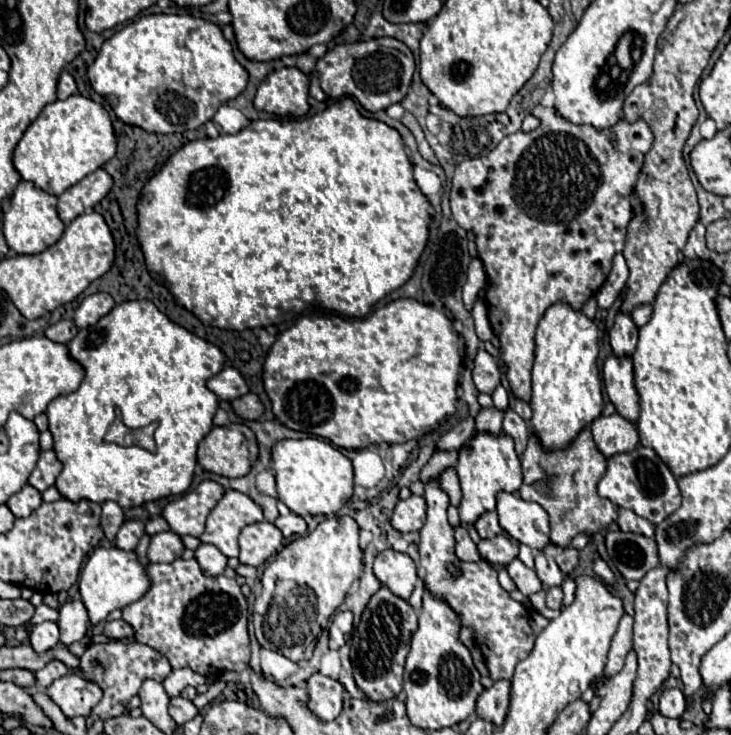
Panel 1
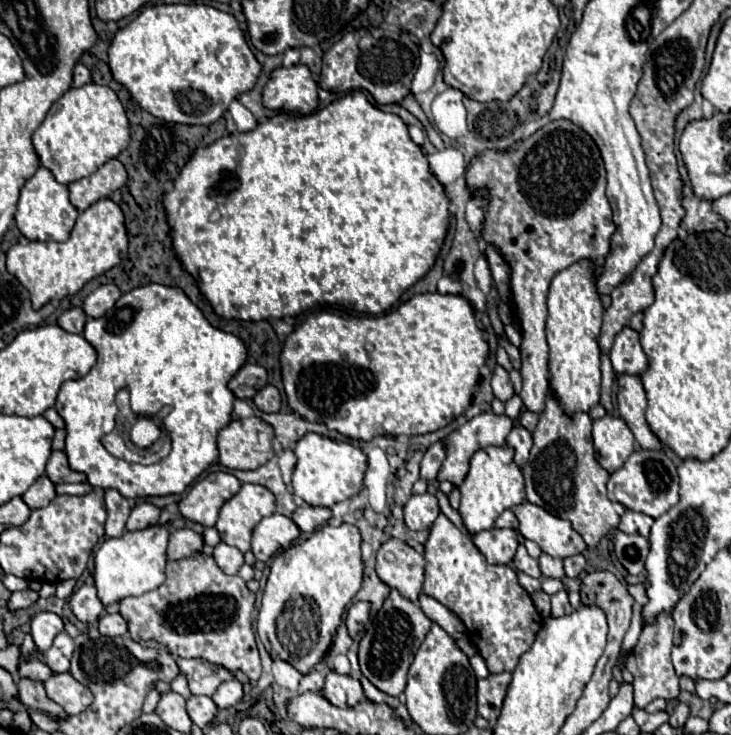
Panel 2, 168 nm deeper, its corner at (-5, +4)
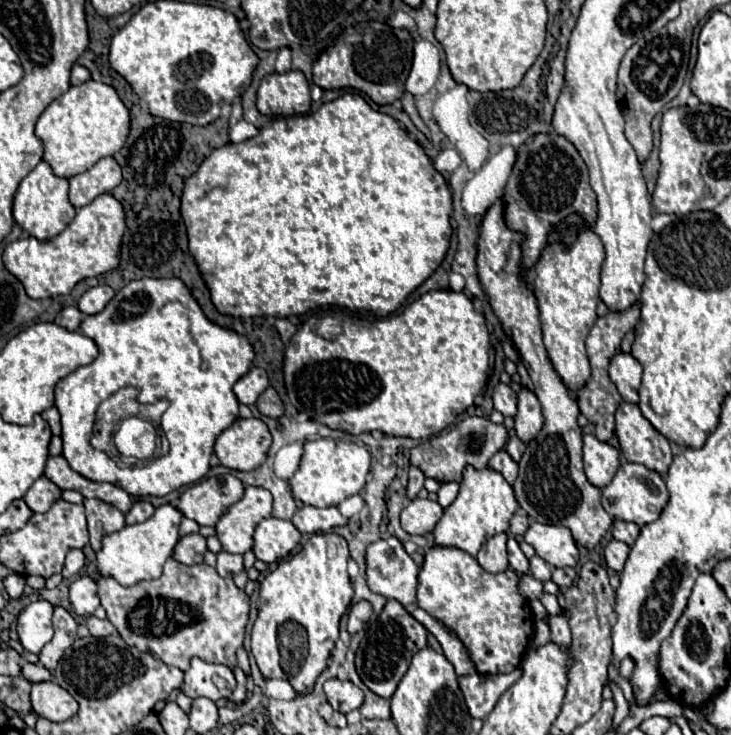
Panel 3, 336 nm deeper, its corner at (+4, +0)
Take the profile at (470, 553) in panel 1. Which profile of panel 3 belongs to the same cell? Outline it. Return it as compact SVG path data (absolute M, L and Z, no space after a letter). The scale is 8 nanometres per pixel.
M443 483L441 489L439 489L439 493L437 493L437 503L443 509L447 509L455 501L457 491L459 491L459 483Z

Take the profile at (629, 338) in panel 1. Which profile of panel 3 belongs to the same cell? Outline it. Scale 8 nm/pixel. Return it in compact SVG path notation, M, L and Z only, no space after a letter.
M617 351L611 357L609 377L617 385L621 397L627 399L629 403L639 401L637 391L639 391L639 385L641 385L641 375L643 375L643 367L633 355L629 355L625 351Z

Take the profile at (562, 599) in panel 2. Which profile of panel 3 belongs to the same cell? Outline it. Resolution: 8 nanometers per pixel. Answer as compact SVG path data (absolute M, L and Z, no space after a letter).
M547 615L553 643L571 643L571 629L565 615Z

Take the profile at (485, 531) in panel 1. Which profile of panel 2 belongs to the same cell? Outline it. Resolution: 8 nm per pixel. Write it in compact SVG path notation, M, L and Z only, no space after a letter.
M508 509L508 511L504 511L504 513L498 517L496 527L510 527L510 529L518 529L518 519L516 519L516 515Z

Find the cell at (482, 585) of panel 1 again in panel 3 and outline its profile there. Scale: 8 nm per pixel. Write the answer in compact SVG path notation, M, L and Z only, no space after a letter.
M431 545L419 571L417 605L461 639L479 673L511 673L533 631L533 611L529 601L519 595L517 583L519 575L513 569L487 573L467 551Z

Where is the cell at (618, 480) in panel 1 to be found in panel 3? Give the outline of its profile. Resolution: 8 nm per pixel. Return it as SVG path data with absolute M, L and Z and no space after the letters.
M623 463L619 467L619 471L615 473L613 481L609 485L603 487L603 509L615 517L615 519L621 519L621 521L633 521L637 523L639 527L655 521L663 507L667 505L669 501L669 491L665 487L665 479L663 475L659 475L657 471L651 471L647 469L645 465L639 465L639 463Z

